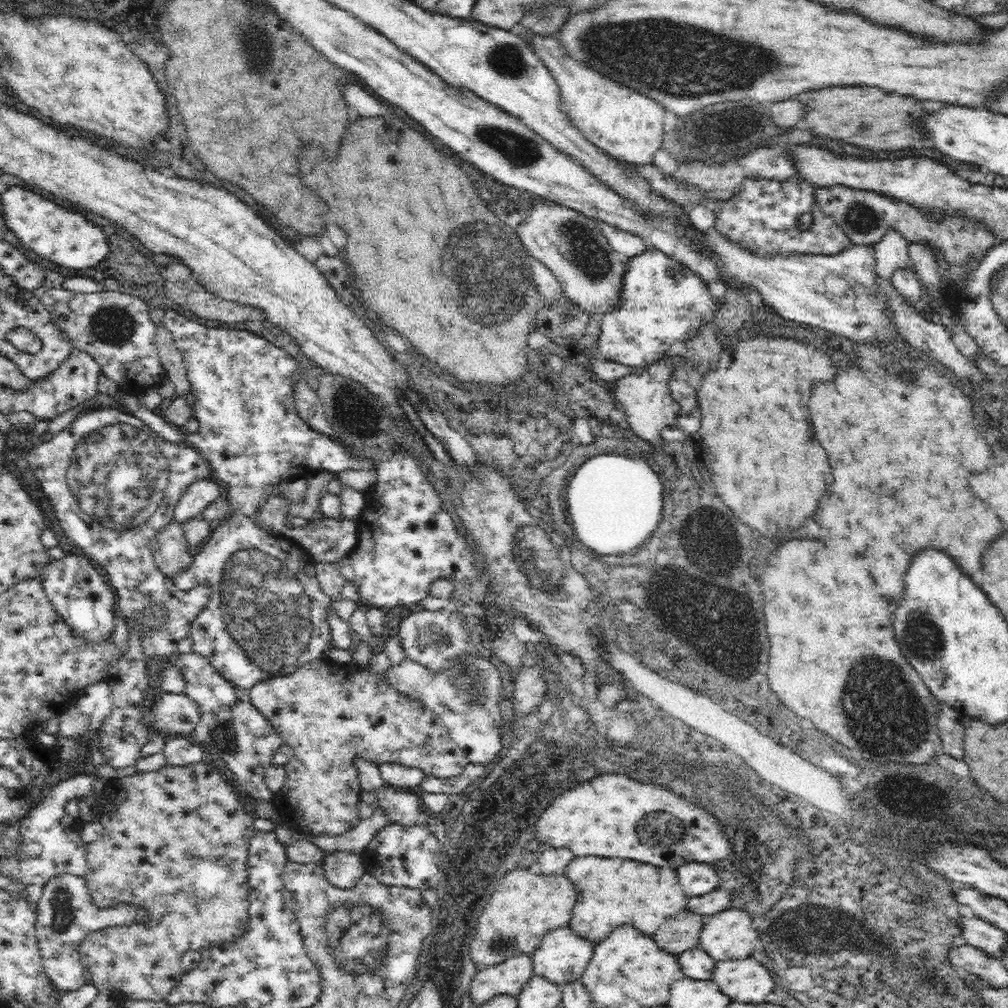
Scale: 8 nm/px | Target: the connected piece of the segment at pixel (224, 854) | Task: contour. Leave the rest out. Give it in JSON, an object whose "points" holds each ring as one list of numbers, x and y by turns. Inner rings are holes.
{"points":[[200,762,189,766,172,767,165,765,160,770,147,773,135,773,124,778,112,778,105,784,103,790,102,813,100,820,104,823,104,832,100,840,87,845,88,859,87,871,88,887,92,898,98,907,114,908,120,904,129,904,144,910,146,916,142,922,134,921,132,924,116,924,98,929,88,935,80,944,80,956,84,967,92,973,92,984,108,983,117,990,119,997,131,997,140,1000,164,1000,168,991,180,980,184,970,181,965,182,956,187,951,204,951,216,946,234,946,240,942,250,928,250,879,248,879,248,856,250,844,256,830,253,827,254,818,245,811,236,795,237,789,228,785,222,774,211,768,208,764]]}

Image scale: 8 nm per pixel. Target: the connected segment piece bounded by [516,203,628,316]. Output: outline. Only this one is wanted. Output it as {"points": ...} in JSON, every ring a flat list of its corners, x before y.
{"points":[[556,203,534,206,517,227,518,236,525,246,526,254,544,263,554,274,564,293,565,300,584,310,584,312,606,316,622,308,624,304,624,283,628,274,628,260,621,257,602,234,594,218,584,213]]}

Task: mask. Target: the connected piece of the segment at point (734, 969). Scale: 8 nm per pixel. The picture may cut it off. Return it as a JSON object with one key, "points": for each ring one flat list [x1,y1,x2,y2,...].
{"points":[[752,958,718,961,712,969,711,980,732,1002,760,1004,772,992,774,982,768,970]]}

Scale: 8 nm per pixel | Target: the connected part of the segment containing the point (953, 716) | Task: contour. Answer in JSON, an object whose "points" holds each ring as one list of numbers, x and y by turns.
{"points":[[944,704,940,709,938,716,938,727,940,727,940,738,944,755,948,755,956,760,964,761,965,747,964,738,966,738,966,726,962,724,962,718,952,708]]}

